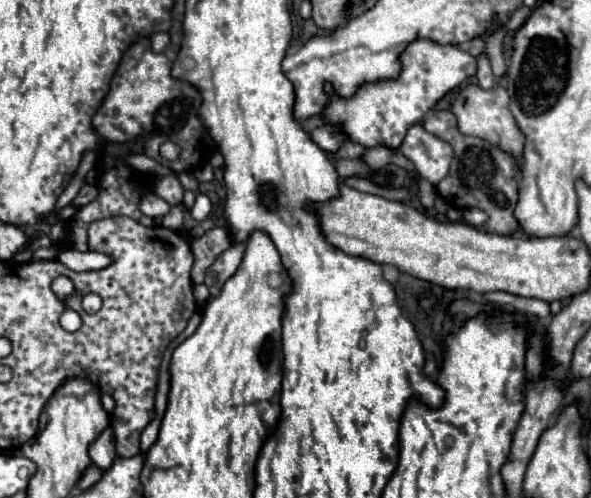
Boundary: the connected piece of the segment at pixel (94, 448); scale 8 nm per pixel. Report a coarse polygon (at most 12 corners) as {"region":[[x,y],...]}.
{"region":[[112,427],[90,443],[90,459],[102,471],[116,457]]}

